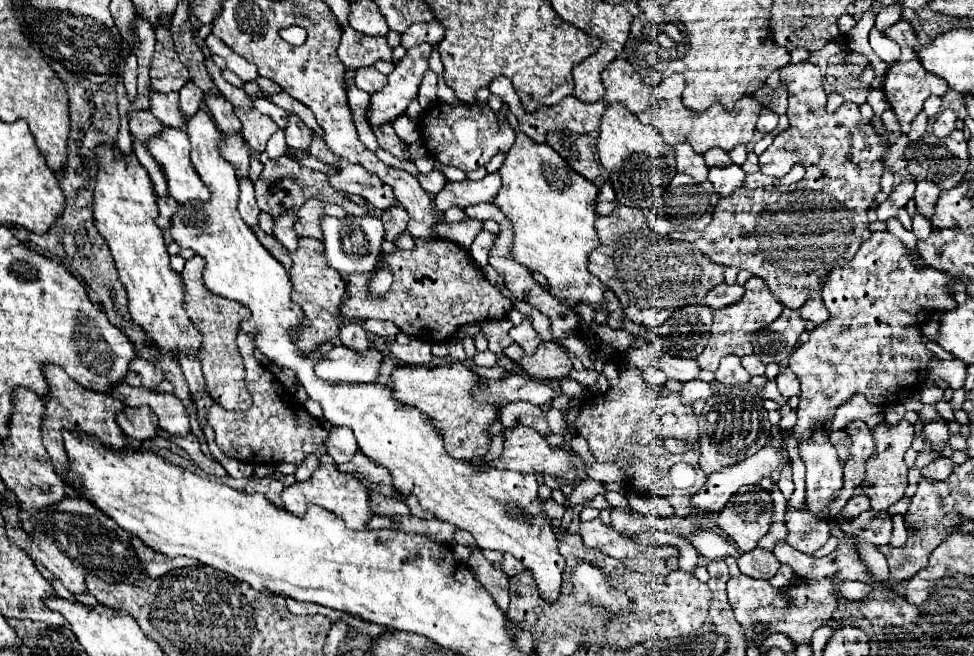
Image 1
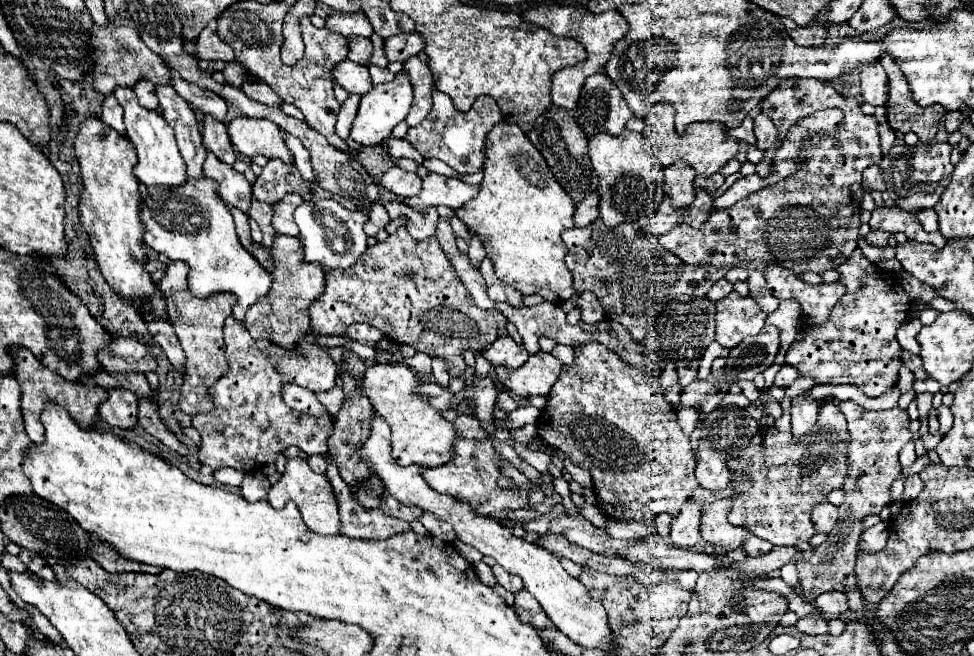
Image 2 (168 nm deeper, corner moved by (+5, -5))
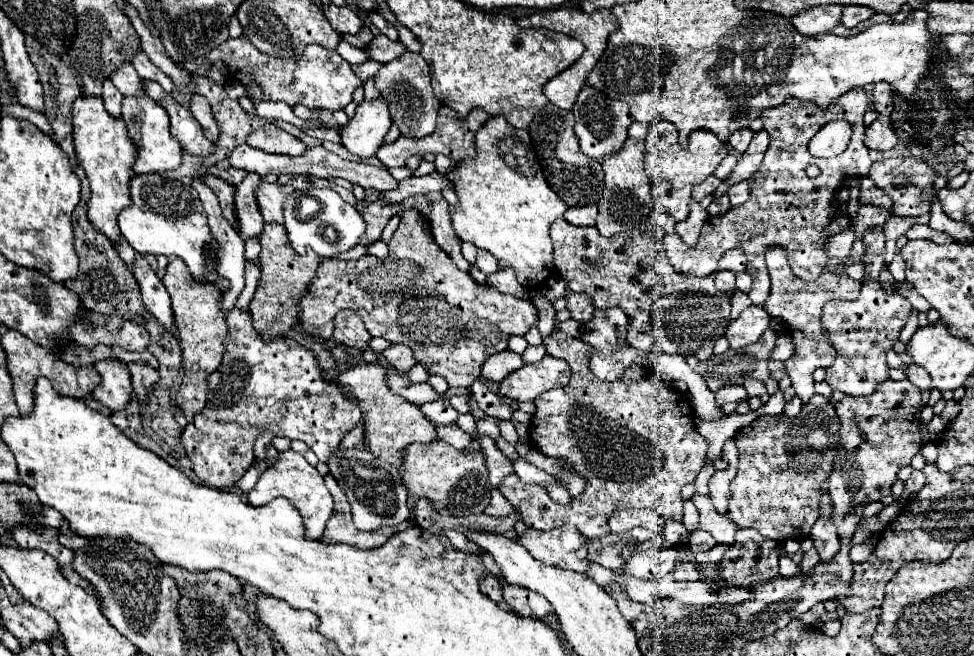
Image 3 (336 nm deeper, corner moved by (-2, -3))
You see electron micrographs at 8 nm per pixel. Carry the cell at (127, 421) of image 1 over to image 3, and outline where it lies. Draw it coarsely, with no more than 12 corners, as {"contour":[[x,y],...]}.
{"contour":[[120,360],[94,364],[92,398],[110,410],[128,406],[132,384]]}

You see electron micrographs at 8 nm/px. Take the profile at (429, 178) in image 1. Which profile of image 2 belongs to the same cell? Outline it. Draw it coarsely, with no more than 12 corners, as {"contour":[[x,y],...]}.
{"contour":[[393,164],[381,184],[403,198],[421,192],[421,178]]}

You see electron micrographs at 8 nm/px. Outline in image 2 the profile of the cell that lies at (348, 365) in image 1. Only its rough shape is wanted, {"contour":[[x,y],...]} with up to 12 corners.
{"contour":[[225,322],[229,372],[193,416],[199,460],[249,472],[327,452],[328,416],[293,422],[281,386],[331,390],[325,348],[291,352]]}

